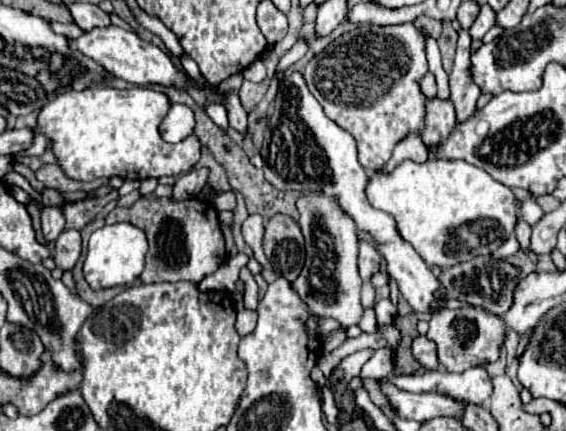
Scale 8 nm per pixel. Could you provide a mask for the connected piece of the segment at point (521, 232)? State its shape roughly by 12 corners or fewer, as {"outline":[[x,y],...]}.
{"outline":[[518,217],[514,233],[520,247],[528,253],[530,225]]}

